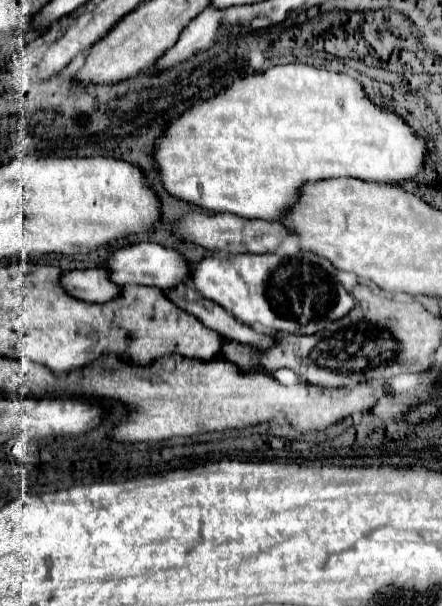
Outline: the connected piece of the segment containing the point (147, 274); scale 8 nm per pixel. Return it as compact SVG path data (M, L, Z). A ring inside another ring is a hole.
M141 241L137 245L129 245L129 247L119 247L109 257L107 265L111 271L111 279L119 285L127 285L127 283L153 285L163 291L171 291L173 287L177 287L177 283L187 283L191 277L191 271L193 271L187 257L183 257L175 249L167 249L157 243L149 243L149 241Z

